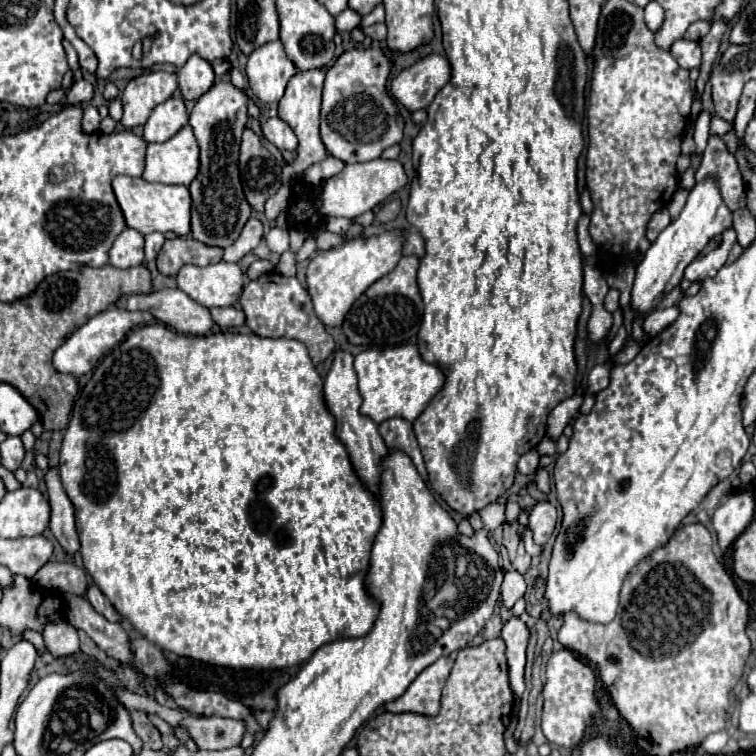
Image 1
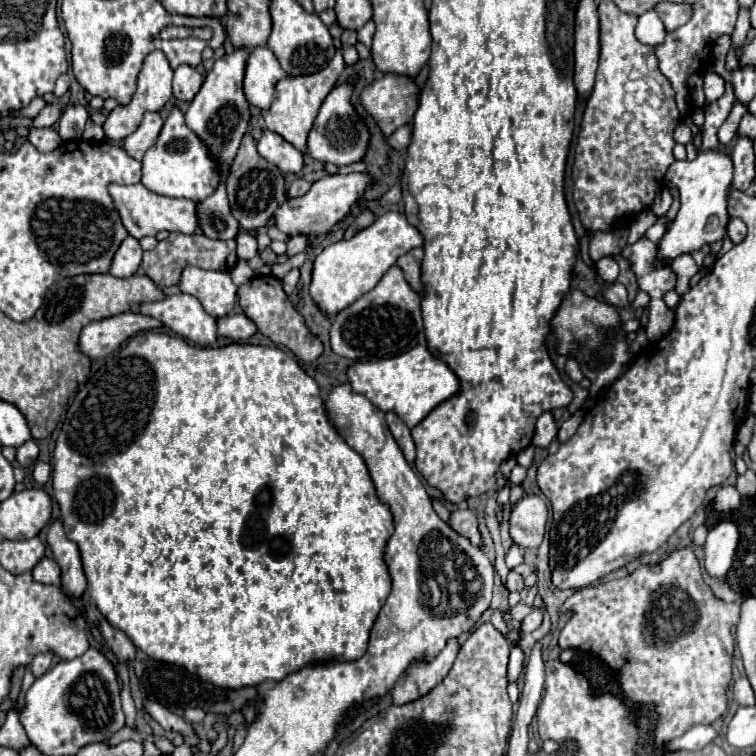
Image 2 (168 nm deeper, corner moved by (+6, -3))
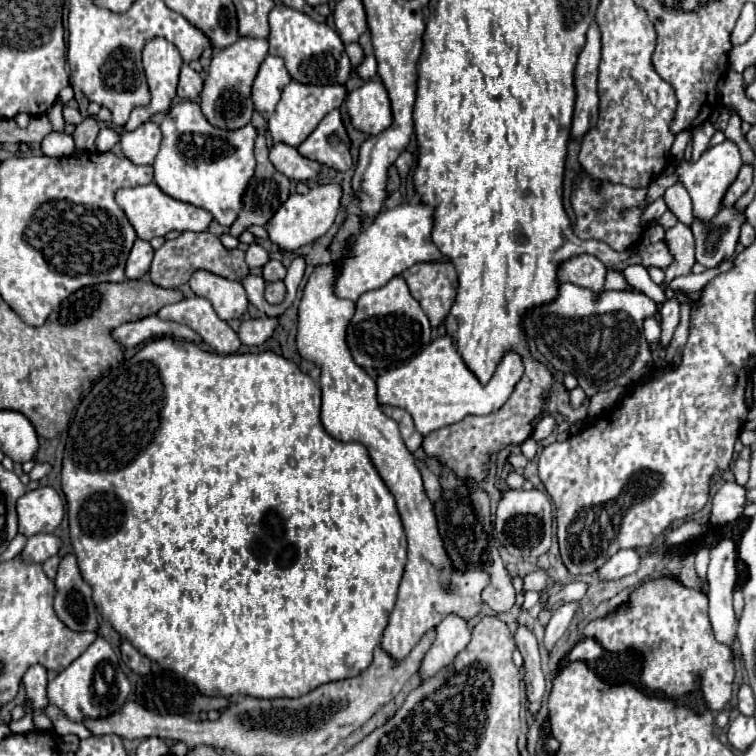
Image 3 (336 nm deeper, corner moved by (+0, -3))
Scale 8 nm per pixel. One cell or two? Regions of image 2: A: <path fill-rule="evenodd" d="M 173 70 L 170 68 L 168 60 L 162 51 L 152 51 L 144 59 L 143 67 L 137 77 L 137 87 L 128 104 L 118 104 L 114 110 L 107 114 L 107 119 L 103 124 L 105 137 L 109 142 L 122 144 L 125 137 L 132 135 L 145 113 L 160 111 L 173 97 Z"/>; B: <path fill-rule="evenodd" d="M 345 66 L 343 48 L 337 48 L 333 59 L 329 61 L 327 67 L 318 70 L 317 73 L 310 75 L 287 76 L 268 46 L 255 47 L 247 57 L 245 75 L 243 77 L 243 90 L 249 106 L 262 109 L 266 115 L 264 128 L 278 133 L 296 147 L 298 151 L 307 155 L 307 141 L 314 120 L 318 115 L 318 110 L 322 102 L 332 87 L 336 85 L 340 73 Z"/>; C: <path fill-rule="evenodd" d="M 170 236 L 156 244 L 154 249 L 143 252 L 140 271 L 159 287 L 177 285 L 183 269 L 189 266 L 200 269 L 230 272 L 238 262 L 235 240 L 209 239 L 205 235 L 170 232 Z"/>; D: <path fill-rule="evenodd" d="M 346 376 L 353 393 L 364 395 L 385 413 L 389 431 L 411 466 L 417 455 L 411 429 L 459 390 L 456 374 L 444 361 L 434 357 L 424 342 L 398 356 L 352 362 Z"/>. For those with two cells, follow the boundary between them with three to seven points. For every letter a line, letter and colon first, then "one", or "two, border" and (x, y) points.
A: one
B: two, border (286, 76), (275, 85), (274, 98), (269, 107), (263, 111)
C: one
D: two, border (385, 413), (391, 410), (410, 429)

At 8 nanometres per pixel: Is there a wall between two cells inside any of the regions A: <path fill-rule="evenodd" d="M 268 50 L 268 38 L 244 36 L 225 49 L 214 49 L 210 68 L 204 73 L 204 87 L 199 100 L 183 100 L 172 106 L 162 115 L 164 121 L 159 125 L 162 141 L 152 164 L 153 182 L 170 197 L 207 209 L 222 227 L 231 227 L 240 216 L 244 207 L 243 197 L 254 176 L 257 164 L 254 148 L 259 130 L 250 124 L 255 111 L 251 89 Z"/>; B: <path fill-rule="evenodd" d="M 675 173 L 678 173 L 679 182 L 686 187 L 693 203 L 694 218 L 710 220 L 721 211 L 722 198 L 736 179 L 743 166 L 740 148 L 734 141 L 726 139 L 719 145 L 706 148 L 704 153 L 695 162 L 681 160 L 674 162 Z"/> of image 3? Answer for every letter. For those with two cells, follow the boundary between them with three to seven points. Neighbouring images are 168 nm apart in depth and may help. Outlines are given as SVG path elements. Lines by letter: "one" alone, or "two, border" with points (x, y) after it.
A: two, border (198, 101), (205, 118), (215, 126), (235, 129), (246, 123), (249, 124)
B: one

